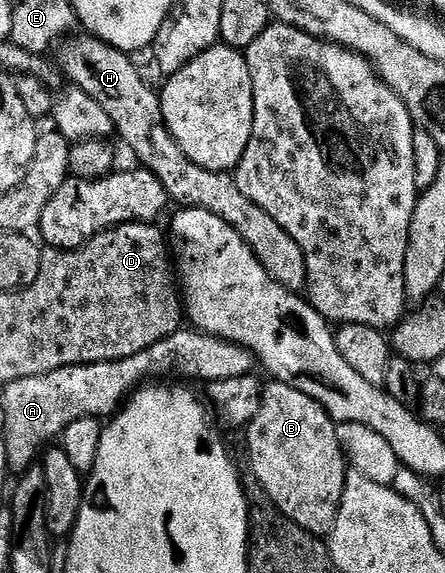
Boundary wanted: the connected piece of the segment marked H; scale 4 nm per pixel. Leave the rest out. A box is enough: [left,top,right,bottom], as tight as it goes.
[58,33,308,292]

